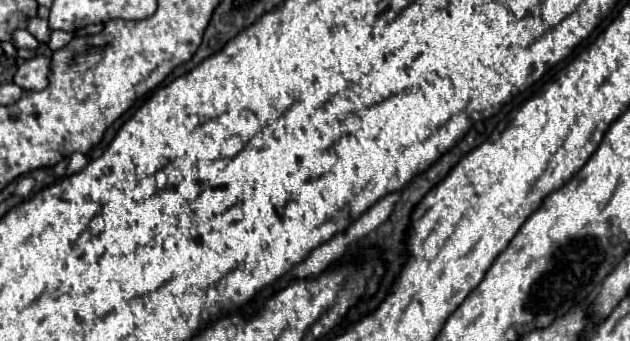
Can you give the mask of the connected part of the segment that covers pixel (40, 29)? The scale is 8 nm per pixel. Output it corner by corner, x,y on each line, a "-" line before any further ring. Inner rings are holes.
32,18
32,20
28,20
26,30
28,30
36,40
42,40
42,42
48,42
48,40
50,40
48,22
42,20
42,18

